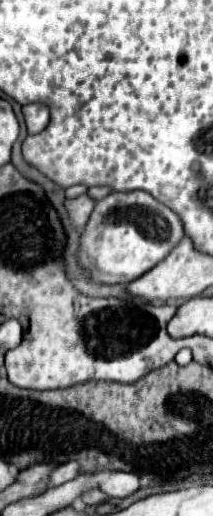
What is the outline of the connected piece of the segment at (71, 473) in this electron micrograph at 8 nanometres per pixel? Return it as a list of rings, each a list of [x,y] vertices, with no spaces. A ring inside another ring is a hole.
[[[67,462],[67,464],[61,464],[57,466],[51,476],[49,476],[49,482],[47,482],[47,488],[55,488],[55,486],[61,486],[63,482],[69,482],[73,480],[77,474],[79,474],[79,464],[77,462]]]

